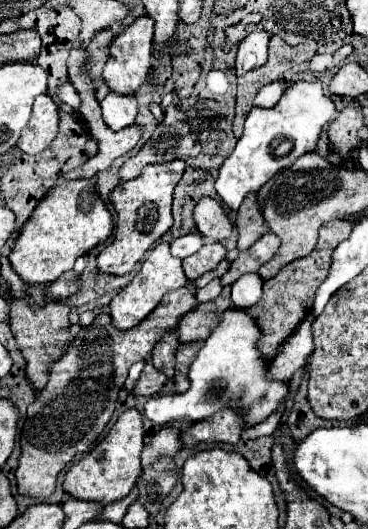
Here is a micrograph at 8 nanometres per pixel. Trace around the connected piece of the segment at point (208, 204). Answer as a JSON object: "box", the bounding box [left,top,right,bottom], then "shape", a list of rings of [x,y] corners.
{"box":[193,197,231,241],"shape":[[[211,197],[199,199],[193,211],[193,219],[195,219],[195,229],[207,239],[221,241],[231,235],[231,221],[225,215],[225,209],[221,207],[219,201]]]}

